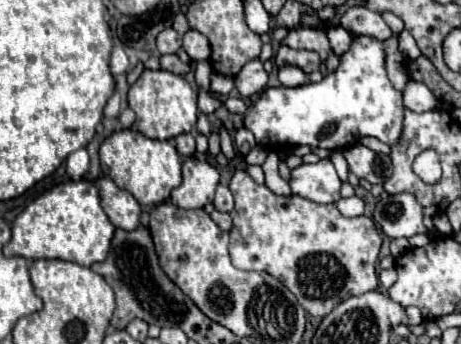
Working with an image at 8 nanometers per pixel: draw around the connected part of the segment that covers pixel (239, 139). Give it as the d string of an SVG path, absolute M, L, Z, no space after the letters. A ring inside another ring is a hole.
M239 129L237 131L237 135L235 135L235 145L237 145L237 149L243 153L243 155L247 155L253 147L255 147L255 137L253 137L253 133L249 131L249 129Z

